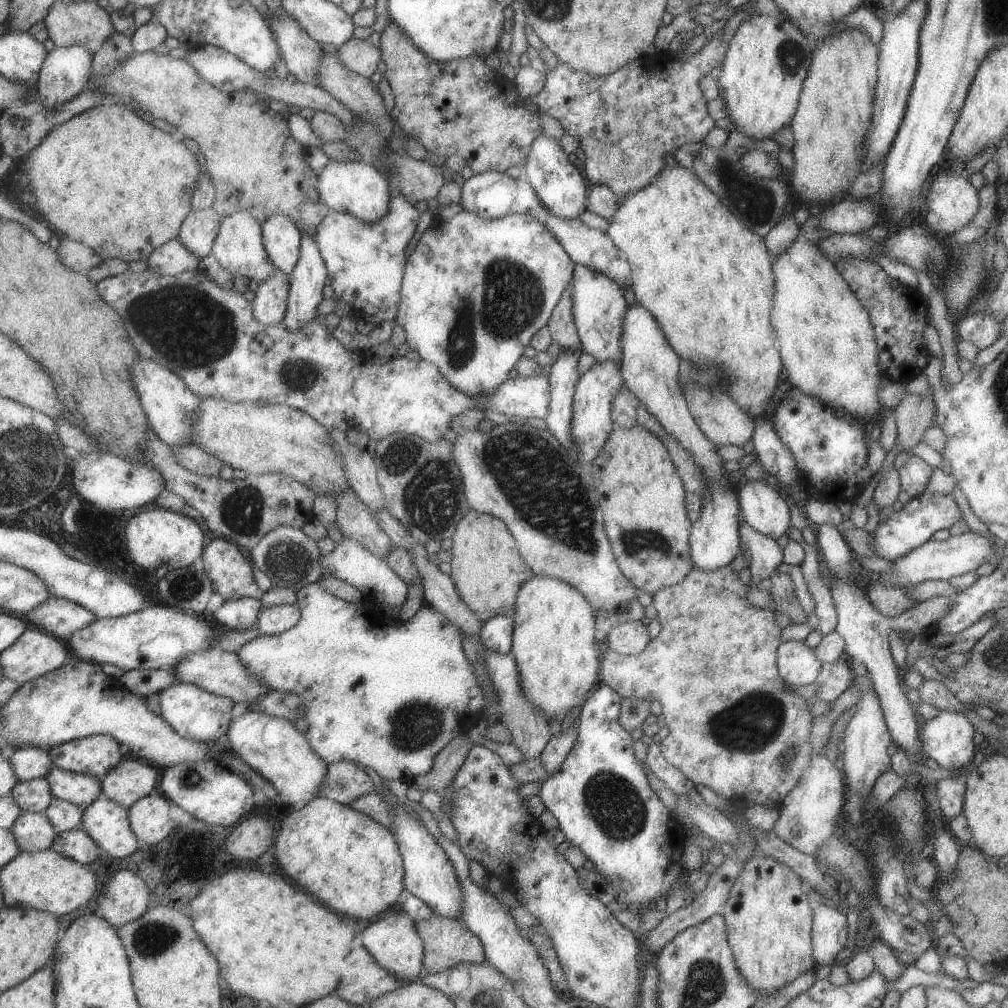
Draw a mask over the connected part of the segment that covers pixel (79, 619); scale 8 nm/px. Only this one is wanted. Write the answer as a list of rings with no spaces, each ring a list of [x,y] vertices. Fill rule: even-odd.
[[[51,596],[51,600],[29,612],[25,620],[29,622],[29,626],[45,630],[47,634],[53,634],[59,640],[69,640],[73,632],[87,628],[93,620],[97,620],[97,616],[91,614],[87,608],[79,606],[77,602]]]

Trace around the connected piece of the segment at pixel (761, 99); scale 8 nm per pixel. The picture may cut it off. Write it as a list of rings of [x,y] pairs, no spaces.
[[[751,14],[739,24],[729,40],[727,54],[721,62],[719,88],[727,104],[729,120],[749,138],[771,138],[785,128],[795,116],[803,80],[807,78],[813,48],[809,48],[805,34],[789,20],[773,20],[767,14]]]

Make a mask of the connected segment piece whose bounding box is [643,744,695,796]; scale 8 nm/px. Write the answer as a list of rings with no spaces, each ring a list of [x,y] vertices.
[[[649,744],[647,746],[647,756],[645,756],[645,766],[659,778],[663,780],[677,796],[689,796],[691,790],[695,790],[695,784],[691,780],[685,778],[685,774],[681,774],[681,770],[673,768],[671,764],[667,764],[667,760],[661,754],[661,746],[659,744]]]

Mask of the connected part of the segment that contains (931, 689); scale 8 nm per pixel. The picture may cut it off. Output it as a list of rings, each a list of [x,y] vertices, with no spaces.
[[[923,680],[923,684],[917,688],[917,694],[919,694],[919,700],[925,702],[925,704],[931,704],[935,706],[937,710],[947,710],[947,712],[957,712],[957,714],[965,714],[971,724],[975,726],[975,730],[983,736],[987,736],[987,742],[993,742],[1001,736],[1001,728],[999,728],[999,720],[993,720],[993,722],[987,722],[987,720],[981,720],[977,716],[977,710],[967,710],[959,698],[955,698],[955,694],[945,686],[945,682],[929,682],[929,680]]]

